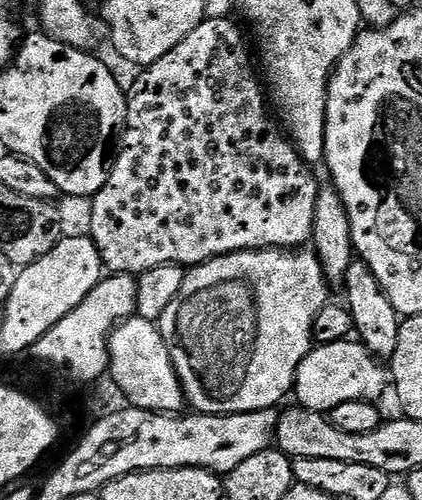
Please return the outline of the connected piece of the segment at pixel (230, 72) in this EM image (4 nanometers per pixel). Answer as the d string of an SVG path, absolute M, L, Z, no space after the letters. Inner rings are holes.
M206 17L201 24L171 53L159 57L150 67L144 68L137 79L137 92L128 96L129 112L125 115L125 128L121 136L119 150L109 170L107 185L92 196L93 208L89 211L89 231L94 245L99 249L101 262L110 272L119 275L140 277L151 269L175 263L178 267L192 269L218 255L230 255L236 251L268 251L270 249L301 249L313 238L315 225L315 205L319 182L308 171L306 160L298 155L297 148L283 134L282 128L275 122L267 106L267 95L262 80L253 72L253 63L249 60L249 51L245 48L245 39L241 31L229 17Z

